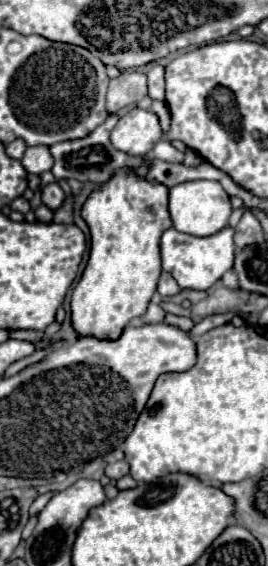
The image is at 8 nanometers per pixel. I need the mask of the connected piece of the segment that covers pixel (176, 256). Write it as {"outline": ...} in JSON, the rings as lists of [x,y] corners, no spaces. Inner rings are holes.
{"outline":[[[168,228],[160,238],[160,254],[162,254],[162,270],[170,272],[182,290],[208,290],[224,276],[224,272],[232,268],[234,230],[224,228],[214,236],[198,238],[178,232],[176,228]]]}

